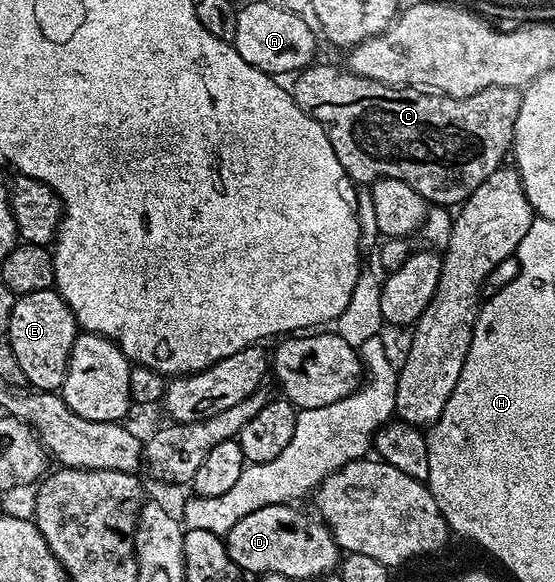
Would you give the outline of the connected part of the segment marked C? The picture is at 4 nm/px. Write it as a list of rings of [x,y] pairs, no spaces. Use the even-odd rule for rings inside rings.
[[[320,63],[312,64],[310,67],[302,70],[302,72],[298,74],[297,80],[299,80],[299,82],[296,83],[295,89],[293,88],[293,96],[295,102],[297,103],[297,107],[301,107],[301,111],[305,111],[307,114],[309,114],[309,116],[311,116],[312,119],[314,119],[314,121],[318,123],[320,128],[322,128],[324,132],[327,133],[327,138],[329,139],[329,143],[333,147],[333,151],[337,155],[337,159],[339,160],[339,162],[343,164],[344,174],[350,177],[352,182],[360,183],[359,181],[363,181],[366,179],[367,173],[379,173],[375,175],[378,175],[380,178],[383,179],[401,181],[408,190],[416,189],[416,191],[419,192],[420,195],[423,196],[425,200],[431,201],[427,203],[434,203],[436,206],[439,207],[455,207],[458,206],[460,202],[464,200],[464,198],[466,198],[467,194],[470,193],[472,189],[476,189],[476,187],[479,184],[481,184],[484,177],[489,176],[494,169],[500,168],[502,161],[499,160],[501,160],[502,157],[506,155],[506,153],[508,156],[509,150],[512,148],[513,142],[515,140],[515,124],[517,123],[517,119],[519,118],[519,108],[521,107],[521,103],[523,102],[522,92],[520,92],[518,88],[511,88],[509,86],[491,85],[489,86],[489,88],[481,89],[476,93],[474,93],[473,95],[469,95],[468,97],[449,97],[438,91],[424,91],[422,88],[419,87],[400,87],[398,85],[392,85],[385,81],[374,81],[373,79],[369,79],[368,77],[358,77],[355,73],[352,73],[350,71],[344,71],[344,73],[342,73],[341,70],[334,69],[334,67],[331,65],[319,65],[319,64]]]

